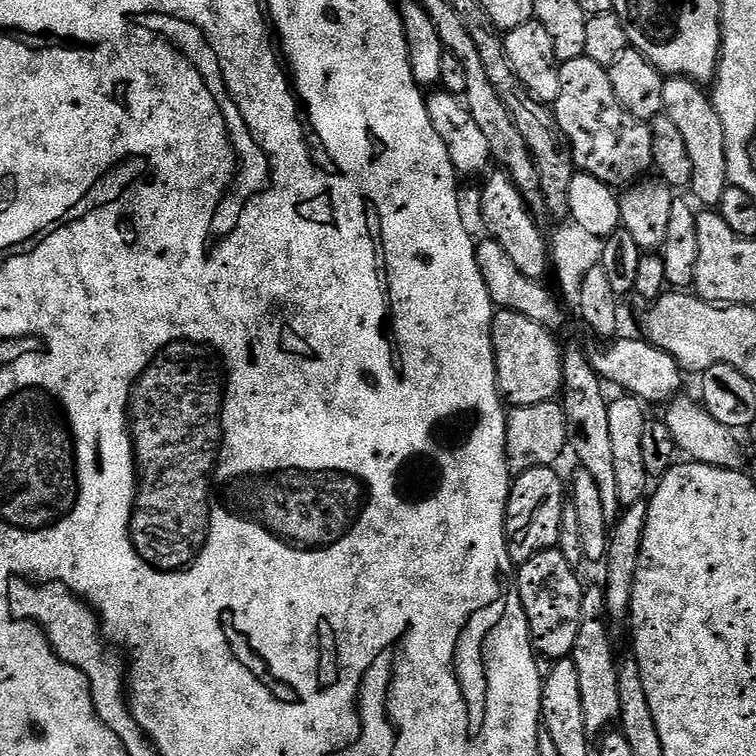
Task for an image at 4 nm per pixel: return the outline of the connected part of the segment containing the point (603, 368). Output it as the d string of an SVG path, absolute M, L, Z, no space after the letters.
M616 338L611 342L601 343L604 344L601 348L591 349L592 369L600 376L601 381L607 382L609 385L611 385L610 383L617 384L620 390L627 390L631 395L649 405L660 403L663 405L665 402L671 401L681 391L682 369L678 361L670 354L666 354L666 350L655 348L654 345L648 343L647 339L620 339Z

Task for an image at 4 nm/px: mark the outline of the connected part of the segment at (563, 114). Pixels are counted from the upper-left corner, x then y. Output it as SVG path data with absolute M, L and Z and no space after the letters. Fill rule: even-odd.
M589 56L563 61L560 81L562 90L558 90L554 111L558 126L562 126L572 147L577 169L613 186L628 186L639 181L647 173L644 171L653 167L651 123L634 118L634 114L618 102L618 94L614 94L614 86L610 86L608 69L598 66Z

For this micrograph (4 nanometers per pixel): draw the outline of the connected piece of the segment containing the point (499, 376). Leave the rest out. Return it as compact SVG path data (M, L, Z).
M497 311L492 317L492 349L496 359L496 385L505 405L512 408L538 406L538 402L556 400L564 386L564 357L562 344L555 340L553 333L538 322L532 322L526 314Z

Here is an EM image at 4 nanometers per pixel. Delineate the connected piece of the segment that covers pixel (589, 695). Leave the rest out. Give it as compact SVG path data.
M585 587L578 638L574 638L574 650L570 657L578 670L578 690L582 693L582 719L586 721L588 731L592 734L611 729L620 719L620 703L618 702L620 670L616 652L612 649L612 636L608 633L610 624L606 619L605 606L603 587Z

